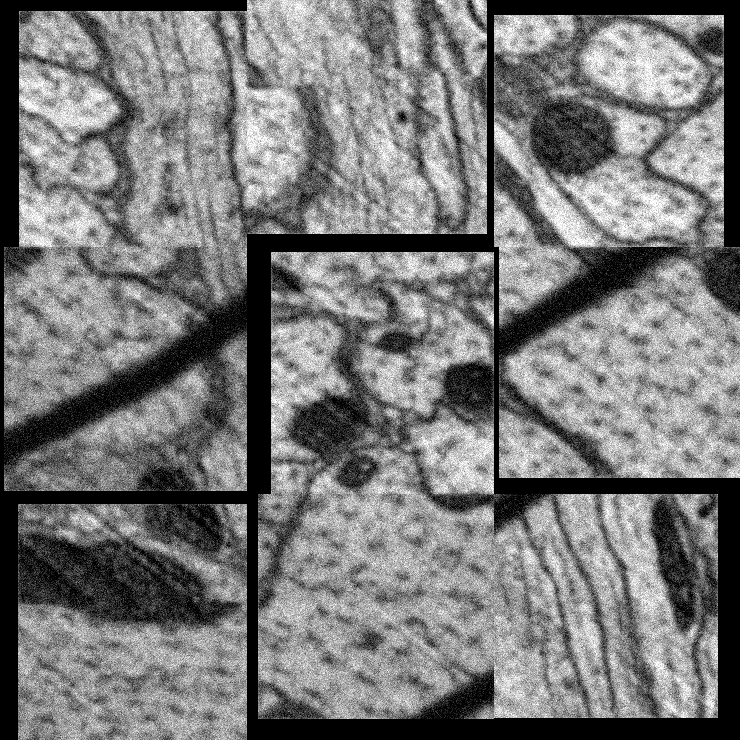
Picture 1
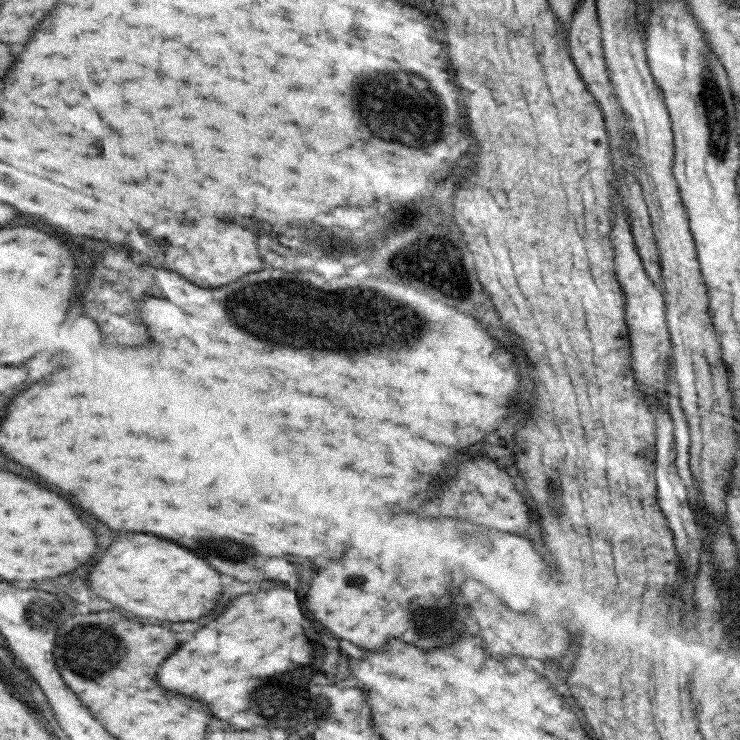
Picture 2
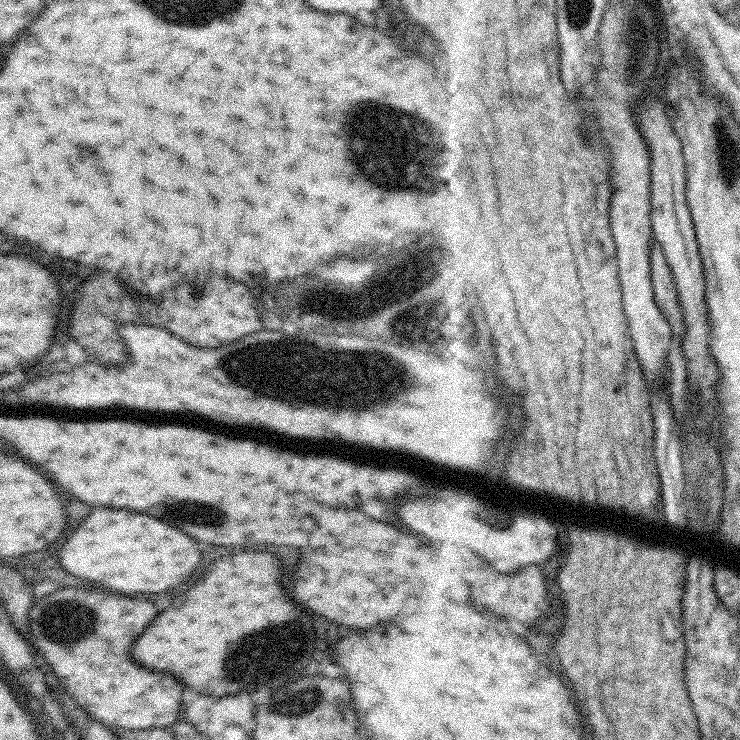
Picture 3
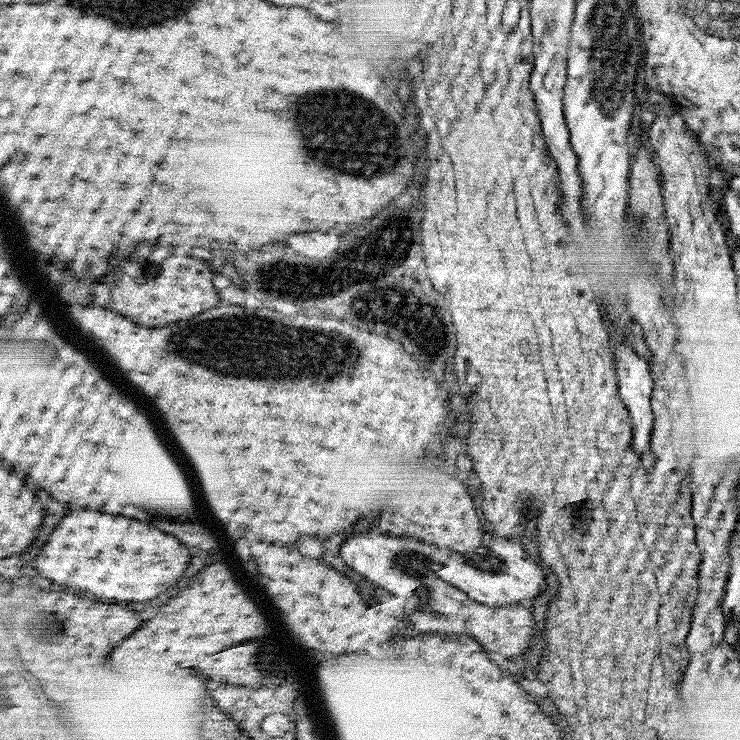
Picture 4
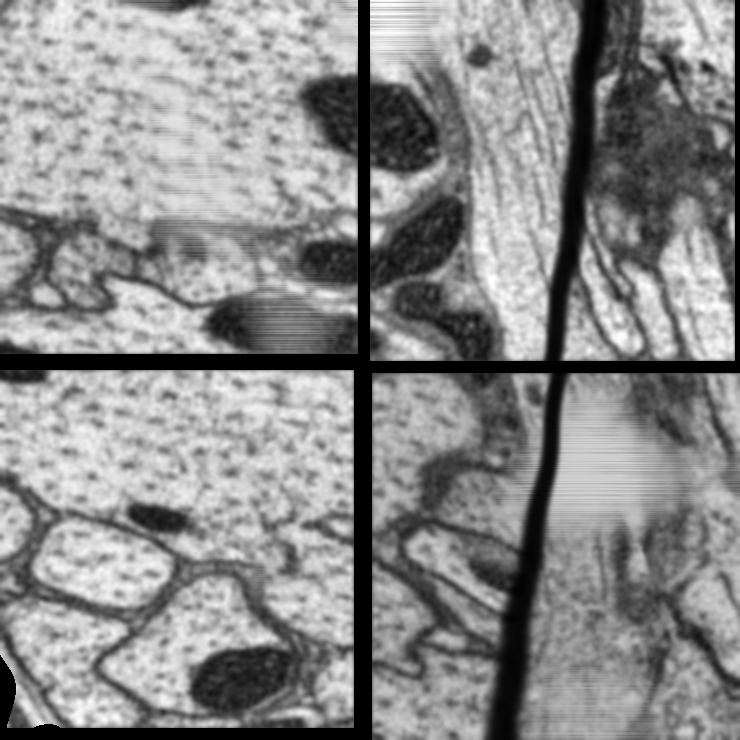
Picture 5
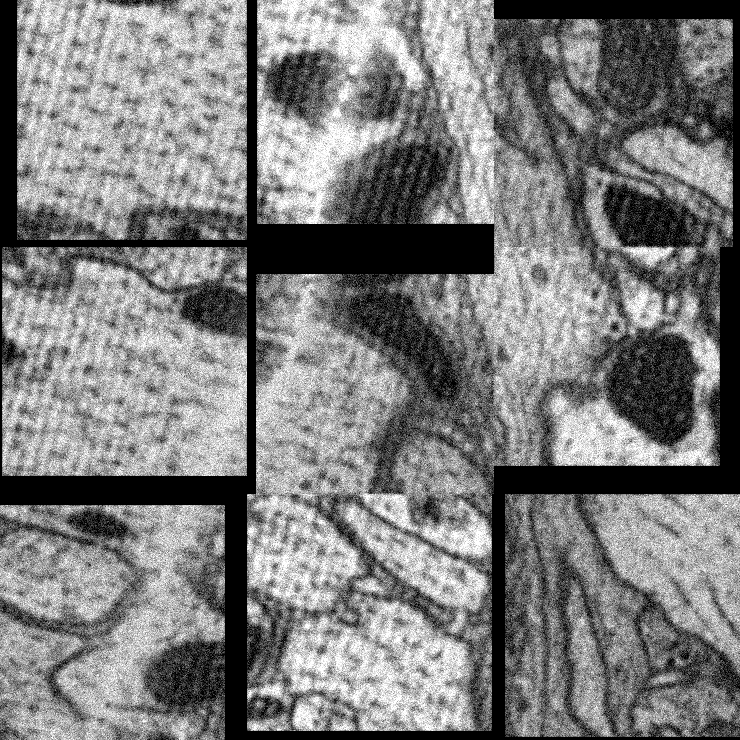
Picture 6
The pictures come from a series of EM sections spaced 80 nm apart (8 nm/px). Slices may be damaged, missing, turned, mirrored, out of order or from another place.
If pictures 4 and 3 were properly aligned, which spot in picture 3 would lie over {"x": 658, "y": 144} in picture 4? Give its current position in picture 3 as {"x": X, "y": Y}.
{"x": 683, "y": 139}

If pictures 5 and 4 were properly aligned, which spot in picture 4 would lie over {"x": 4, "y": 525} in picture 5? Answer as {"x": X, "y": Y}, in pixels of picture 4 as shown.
{"x": 0, "y": 520}

